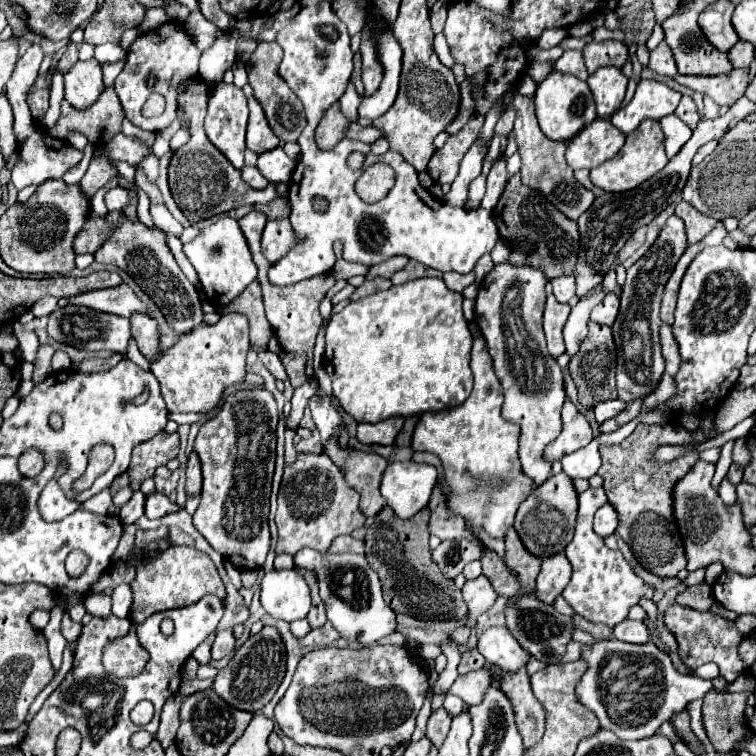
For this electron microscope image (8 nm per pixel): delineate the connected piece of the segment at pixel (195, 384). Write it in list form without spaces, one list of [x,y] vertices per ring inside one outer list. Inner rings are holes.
[[[222,314],[216,324],[200,324],[182,334],[170,348],[162,350],[160,356],[150,362],[150,370],[160,382],[168,412],[212,410],[230,386],[244,382],[248,350],[248,318],[244,314]]]

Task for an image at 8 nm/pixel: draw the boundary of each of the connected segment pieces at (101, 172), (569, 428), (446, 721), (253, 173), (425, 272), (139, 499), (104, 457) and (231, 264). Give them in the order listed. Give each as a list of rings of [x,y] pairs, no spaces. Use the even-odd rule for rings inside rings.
[[[106,156],[92,157],[87,172],[79,182],[79,186],[84,190],[84,194],[94,196],[98,189],[117,175],[116,168],[109,161]]]
[[[566,396],[566,402],[562,406],[562,432],[552,444],[548,444],[544,456],[546,456],[546,460],[554,462],[554,460],[562,458],[564,454],[584,448],[586,444],[592,442],[592,438],[594,438],[592,428],[588,424],[586,416],[582,412],[578,412],[578,408]]]
[[[438,708],[430,714],[428,718],[428,730],[426,730],[426,736],[430,738],[430,742],[440,748],[440,744],[444,742],[446,734],[450,730],[450,716],[446,714],[444,708]]]
[[[244,166],[242,170],[242,178],[252,186],[252,188],[256,188],[256,190],[260,190],[260,188],[266,188],[266,184],[268,184],[268,180],[260,174],[260,170],[256,168],[256,166]]]
[[[410,260],[406,264],[406,268],[402,268],[400,272],[396,272],[392,276],[392,282],[394,284],[402,284],[402,282],[408,282],[408,280],[414,280],[414,278],[422,278],[422,276],[442,276],[442,272],[440,270],[434,270],[434,268],[428,268],[422,262]]]
[[[134,492],[132,494],[132,500],[120,510],[120,520],[124,526],[128,524],[134,524],[142,514],[144,514],[144,504],[146,504],[146,496],[142,492]]]
[[[98,444],[98,446],[94,446],[92,452],[90,452],[90,460],[88,460],[86,472],[72,484],[74,492],[82,492],[82,490],[90,488],[94,484],[94,480],[98,476],[102,476],[110,468],[112,460],[114,460],[114,448],[110,444]]]
[[[230,216],[220,218],[216,224],[204,228],[200,236],[196,236],[190,244],[184,244],[184,254],[196,268],[204,292],[216,308],[232,302],[236,294],[240,294],[250,282],[256,280],[256,264],[252,260],[246,238],[238,226],[238,220]],[[212,250],[218,250],[218,254],[212,256]]]

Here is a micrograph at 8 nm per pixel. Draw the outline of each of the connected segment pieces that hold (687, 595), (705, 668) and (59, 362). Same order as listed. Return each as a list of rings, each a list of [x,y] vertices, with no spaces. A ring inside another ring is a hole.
[[[698,584],[698,586],[690,586],[686,592],[676,596],[676,604],[686,606],[686,608],[694,608],[698,612],[706,612],[714,602],[712,596],[712,586],[708,584]]]
[[[707,663],[705,665],[702,665],[698,669],[694,671],[694,675],[704,678],[704,679],[713,679],[716,676],[719,676],[719,668],[714,663]]]
[[[57,351],[52,357],[52,369],[54,372],[60,372],[61,370],[68,370],[72,364],[70,356],[63,351]]]

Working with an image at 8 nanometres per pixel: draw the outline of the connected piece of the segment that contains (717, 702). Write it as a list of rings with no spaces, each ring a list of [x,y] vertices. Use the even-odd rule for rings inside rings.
[[[710,690],[704,696],[704,728],[718,752],[732,752],[736,750],[738,740],[742,740],[746,734],[750,734],[750,728],[746,726],[744,718],[744,706],[746,706],[748,694],[728,694]]]

